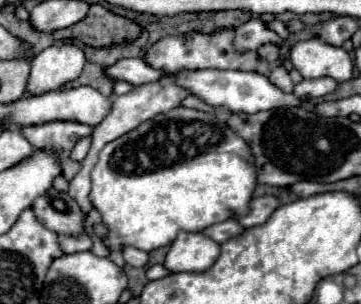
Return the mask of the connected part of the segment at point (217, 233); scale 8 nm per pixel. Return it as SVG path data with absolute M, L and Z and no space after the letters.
M225 220L225 222L219 222L219 224L211 224L209 228L205 228L201 234L203 236L209 236L211 240L215 242L225 242L237 234L241 234L243 228L237 224L237 220Z

